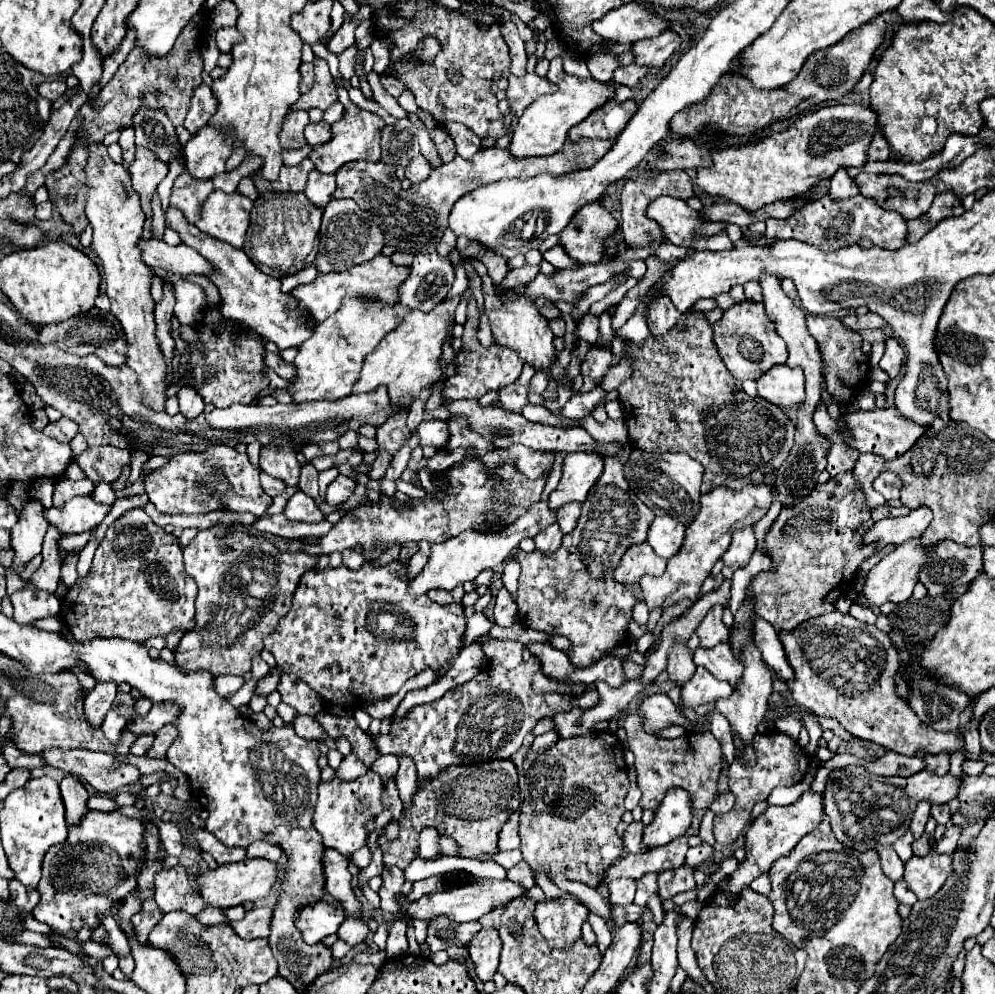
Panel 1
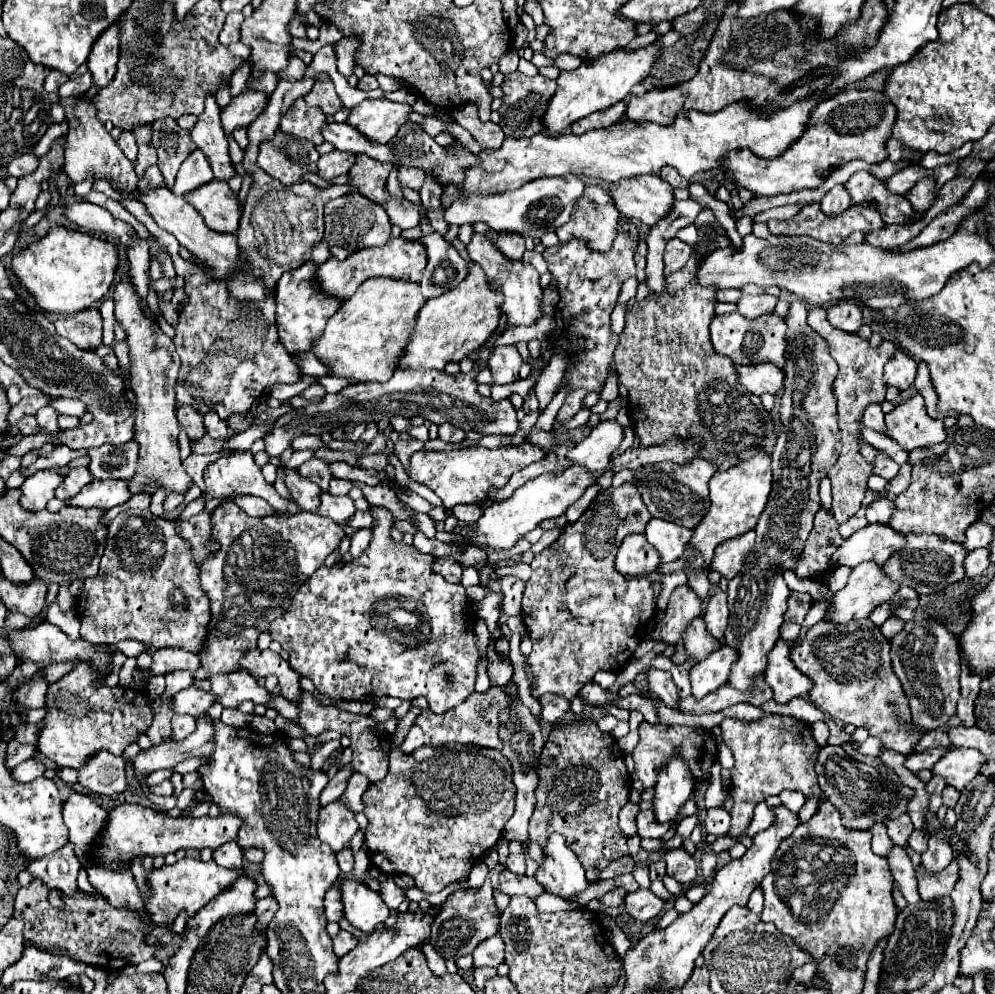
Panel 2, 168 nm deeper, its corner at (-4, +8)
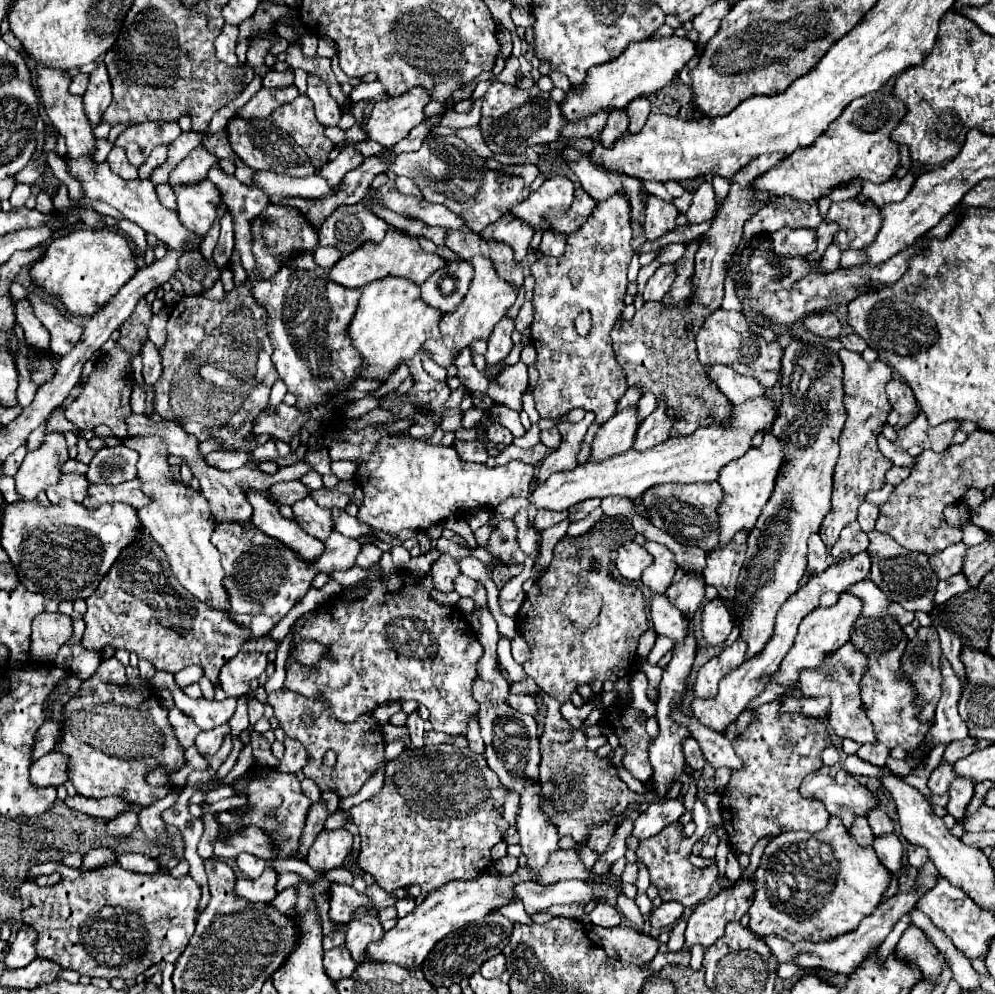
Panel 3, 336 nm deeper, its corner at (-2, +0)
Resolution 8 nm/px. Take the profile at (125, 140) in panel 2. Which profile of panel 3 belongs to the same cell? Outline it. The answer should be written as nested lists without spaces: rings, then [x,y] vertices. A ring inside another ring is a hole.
[[[113,148],[113,150],[109,152],[109,156],[107,156],[107,162],[109,162],[111,170],[113,170],[115,174],[119,174],[121,178],[125,178],[125,180],[137,178],[137,168],[135,168],[133,164],[129,164],[127,156],[123,154],[123,148]]]

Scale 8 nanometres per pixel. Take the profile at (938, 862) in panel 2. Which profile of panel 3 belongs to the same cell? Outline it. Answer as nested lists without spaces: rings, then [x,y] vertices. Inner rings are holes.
[[[907,890],[905,894],[895,894],[893,898],[883,900],[875,908],[875,912],[859,924],[859,928],[855,928],[855,930],[851,930],[843,936],[837,936],[837,940],[791,944],[791,942],[787,942],[779,936],[765,936],[763,942],[767,944],[771,954],[777,958],[777,962],[789,962],[789,964],[797,964],[801,968],[827,968],[827,970],[833,970],[833,972],[851,974],[865,960],[865,956],[871,952],[871,948],[877,948],[887,938],[887,934],[893,930],[893,926],[899,922],[899,918],[915,908],[915,902],[917,902],[917,894],[911,892],[911,890]]]

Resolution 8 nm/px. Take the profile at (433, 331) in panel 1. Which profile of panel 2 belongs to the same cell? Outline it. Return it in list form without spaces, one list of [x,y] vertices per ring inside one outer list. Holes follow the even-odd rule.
[[[473,266],[467,278],[453,288],[451,292],[429,298],[425,306],[419,310],[415,318],[415,326],[411,330],[409,342],[399,358],[397,368],[427,368],[427,370],[443,370],[449,362],[459,362],[467,354],[475,352],[485,344],[489,334],[497,328],[497,320],[501,314],[503,294],[493,290],[487,282],[487,276],[481,266]]]

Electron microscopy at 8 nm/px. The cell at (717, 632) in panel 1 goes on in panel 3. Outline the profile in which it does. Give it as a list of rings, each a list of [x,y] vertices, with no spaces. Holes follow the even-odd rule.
[[[715,598],[705,604],[701,614],[701,630],[703,630],[705,642],[711,646],[723,644],[731,634],[733,618],[721,598]]]

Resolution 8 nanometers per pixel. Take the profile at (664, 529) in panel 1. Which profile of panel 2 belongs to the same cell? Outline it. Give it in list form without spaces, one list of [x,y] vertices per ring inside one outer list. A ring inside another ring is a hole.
[[[651,518],[645,530],[645,536],[647,536],[647,542],[657,548],[661,562],[673,562],[683,554],[683,548],[693,536],[693,532],[679,524],[665,522],[661,518]]]

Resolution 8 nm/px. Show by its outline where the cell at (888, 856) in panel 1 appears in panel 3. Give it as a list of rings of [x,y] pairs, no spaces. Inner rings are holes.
[[[859,816],[859,820],[855,820],[855,824],[849,828],[849,836],[853,836],[853,840],[861,846],[871,846],[875,838],[865,816]]]

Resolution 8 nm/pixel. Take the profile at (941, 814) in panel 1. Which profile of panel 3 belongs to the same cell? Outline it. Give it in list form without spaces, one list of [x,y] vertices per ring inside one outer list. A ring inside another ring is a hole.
[[[955,778],[951,782],[951,786],[949,786],[951,800],[947,804],[947,810],[949,810],[951,816],[955,816],[958,822],[955,827],[955,831],[958,832],[953,833],[955,836],[961,837],[963,834],[963,827],[959,822],[961,821],[963,812],[965,812],[965,808],[967,808],[967,804],[973,798],[973,788],[975,788],[975,782],[971,782],[971,778]]]

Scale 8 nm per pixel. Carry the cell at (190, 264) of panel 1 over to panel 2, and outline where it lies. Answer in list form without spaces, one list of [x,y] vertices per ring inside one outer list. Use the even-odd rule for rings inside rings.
[[[75,202],[65,210],[65,214],[77,226],[91,230],[95,234],[111,236],[111,238],[119,240],[125,248],[131,248],[131,240],[139,238],[137,230],[131,224],[113,218],[113,214],[109,210],[105,210],[97,204],[91,204],[91,202]]]

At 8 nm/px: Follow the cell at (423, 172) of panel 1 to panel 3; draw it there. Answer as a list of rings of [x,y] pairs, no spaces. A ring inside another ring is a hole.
[[[397,178],[395,186],[397,186],[397,190],[401,194],[411,194],[411,196],[419,196],[421,194],[419,188],[417,188],[417,184],[413,180],[407,180],[407,178]]]

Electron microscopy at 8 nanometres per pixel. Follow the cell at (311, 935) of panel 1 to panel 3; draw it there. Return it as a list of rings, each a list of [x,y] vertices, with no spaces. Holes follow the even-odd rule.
[[[331,884],[331,908],[329,908],[329,918],[333,922],[347,924],[351,922],[351,916],[359,908],[373,908],[373,900],[367,896],[357,894],[357,891],[348,885]]]

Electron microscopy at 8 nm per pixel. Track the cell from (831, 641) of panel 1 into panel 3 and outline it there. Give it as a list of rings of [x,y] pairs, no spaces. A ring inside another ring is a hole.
[[[849,642],[839,648],[839,652],[825,658],[823,666],[819,670],[803,670],[799,676],[799,690],[805,696],[829,696],[831,708],[829,708],[829,726],[835,730],[841,738],[851,738],[859,744],[875,744],[873,724],[865,716],[863,704],[861,704],[861,690],[859,682],[865,674],[867,656],[863,652],[857,652]]]

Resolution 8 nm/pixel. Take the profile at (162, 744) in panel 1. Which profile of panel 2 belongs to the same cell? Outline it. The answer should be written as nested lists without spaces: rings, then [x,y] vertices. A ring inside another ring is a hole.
[[[173,716],[173,720],[171,720],[171,728],[173,728],[171,740],[187,738],[195,730],[195,722],[197,722],[195,716]]]

